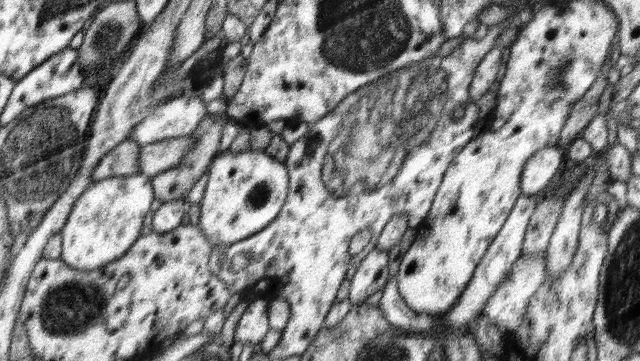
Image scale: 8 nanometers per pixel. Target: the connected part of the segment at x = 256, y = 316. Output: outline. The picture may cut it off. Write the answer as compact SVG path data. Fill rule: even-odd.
M262 298L254 299L242 313L233 340L236 342L258 344L270 330L269 303Z

